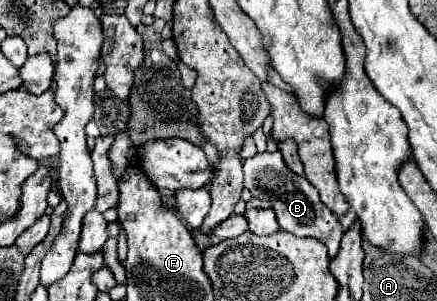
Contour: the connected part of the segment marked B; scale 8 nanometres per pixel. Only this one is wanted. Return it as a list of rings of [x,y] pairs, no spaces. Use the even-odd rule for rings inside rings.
[[[265,151],[265,153],[257,153],[251,159],[245,159],[243,173],[245,173],[245,179],[243,179],[245,189],[249,189],[255,199],[271,203],[271,209],[275,211],[279,227],[283,231],[289,231],[297,237],[315,237],[329,249],[329,257],[337,255],[339,243],[343,237],[339,219],[335,219],[335,215],[331,215],[331,211],[327,211],[327,207],[323,207],[315,187],[311,187],[311,183],[307,183],[305,177],[295,175],[283,163],[283,157],[279,151],[275,151],[275,153]]]

